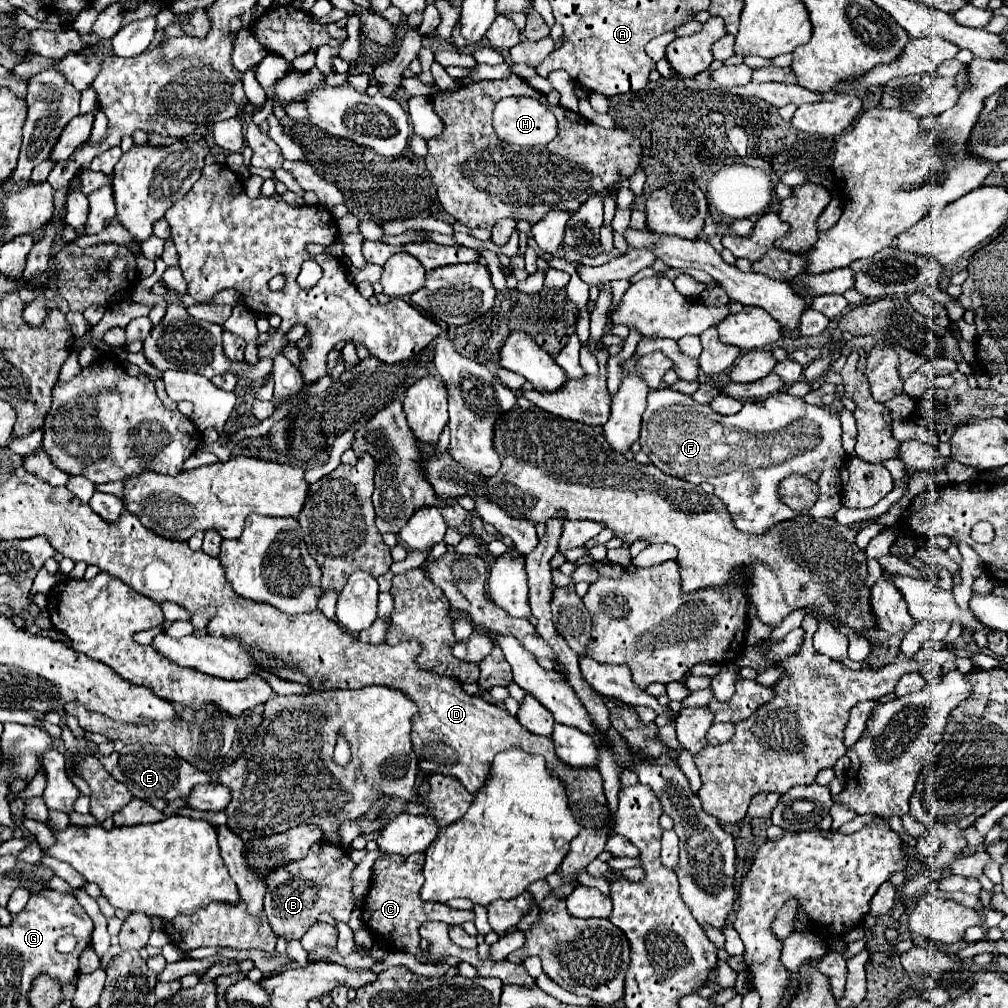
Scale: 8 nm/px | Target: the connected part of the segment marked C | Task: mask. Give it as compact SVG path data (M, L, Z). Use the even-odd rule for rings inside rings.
M416 853L412 857L396 857L386 855L378 857L372 867L372 883L370 891L364 899L362 919L366 927L382 941L388 949L404 949L414 953L418 959L422 959L420 949L416 949L416 943L420 941L418 927L426 921L444 921L448 925L460 925L464 921L474 921L474 911L460 911L452 909L448 905L440 903L424 903L418 897L420 885L422 885L422 869L424 869L424 853Z

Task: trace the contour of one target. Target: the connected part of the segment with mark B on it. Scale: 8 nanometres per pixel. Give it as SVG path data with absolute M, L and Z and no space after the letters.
M316 841L304 859L288 861L272 869L266 877L266 897L264 897L264 911L272 925L272 931L276 935L284 935L286 939L300 939L318 921L322 913L330 913L336 921L348 923L354 911L354 897L352 897L352 871L354 869L356 865L350 859L348 851L342 847L330 845L328 841Z

